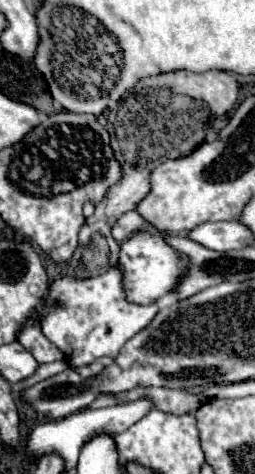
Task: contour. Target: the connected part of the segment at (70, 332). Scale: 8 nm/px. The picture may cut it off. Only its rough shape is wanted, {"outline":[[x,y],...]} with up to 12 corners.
{"outline":[[118,268],[56,278],[44,336],[76,370],[146,328],[158,304],[126,304]]}

